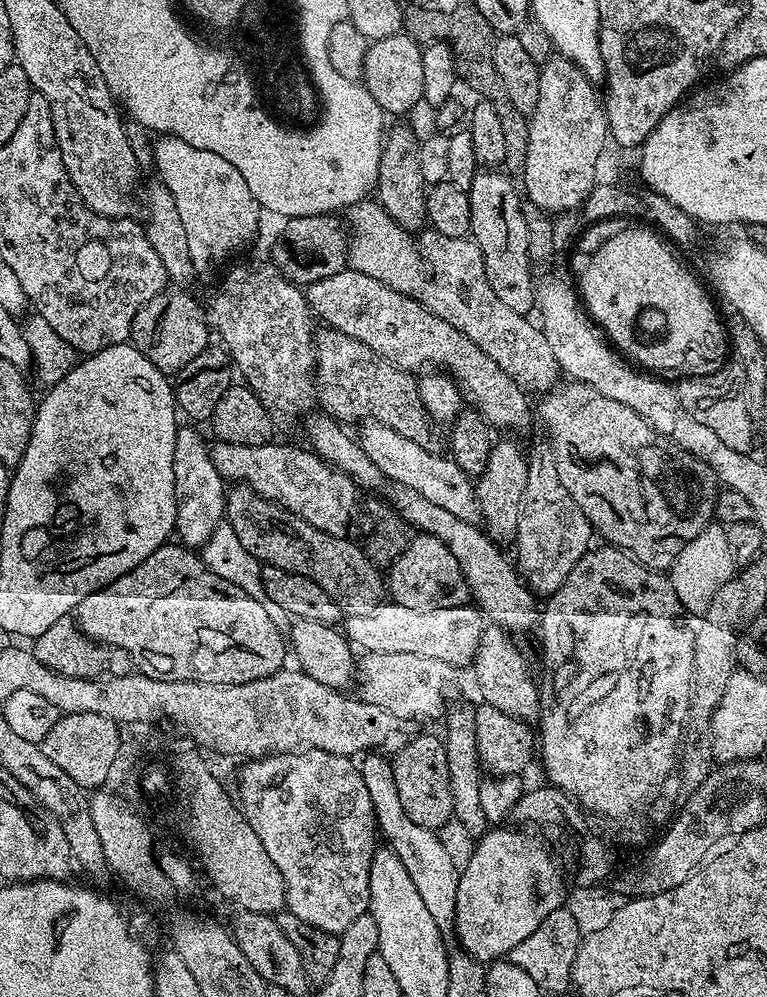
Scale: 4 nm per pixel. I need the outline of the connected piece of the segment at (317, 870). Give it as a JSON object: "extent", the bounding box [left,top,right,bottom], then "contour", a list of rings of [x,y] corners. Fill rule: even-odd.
{"extent":[238,748,378,932],"contour":[[[313,748],[252,758],[245,764],[238,803],[288,887],[287,911],[318,930],[344,932],[354,918],[369,911],[370,862],[378,847],[375,810],[359,767],[349,757]]]}

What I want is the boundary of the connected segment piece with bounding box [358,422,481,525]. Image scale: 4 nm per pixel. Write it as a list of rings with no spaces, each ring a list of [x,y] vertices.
[[[368,422],[361,428],[364,429],[358,434],[358,441],[362,450],[389,481],[416,490],[430,502],[442,506],[448,513],[454,514],[463,522],[474,525],[481,523],[480,506],[473,477],[462,471],[451,458],[447,455],[438,456],[432,448],[418,446],[418,442],[410,442],[410,438],[398,434],[398,430],[390,426]]]

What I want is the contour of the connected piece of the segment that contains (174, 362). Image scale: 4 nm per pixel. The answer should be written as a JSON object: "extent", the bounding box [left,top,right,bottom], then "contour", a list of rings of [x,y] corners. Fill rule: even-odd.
{"extent":[130,288,210,376],"contour":[[[165,288],[163,291],[155,295],[134,316],[134,322],[131,323],[130,342],[135,348],[150,362],[157,366],[158,370],[162,370],[164,375],[172,376],[186,367],[194,358],[198,356],[206,347],[209,347],[208,328],[210,332],[210,322],[207,311],[204,310],[201,304],[188,292],[184,290],[171,290]]]}

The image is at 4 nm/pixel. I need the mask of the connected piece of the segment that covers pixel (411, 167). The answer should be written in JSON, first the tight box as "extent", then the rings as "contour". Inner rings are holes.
{"extent":[374,122,428,230],"contour":[[[396,122],[387,129],[384,145],[380,151],[378,162],[378,178],[374,189],[375,199],[387,210],[394,222],[409,230],[420,230],[425,227],[428,215],[426,214],[426,198],[428,193],[421,169],[421,137],[408,122]]]}

